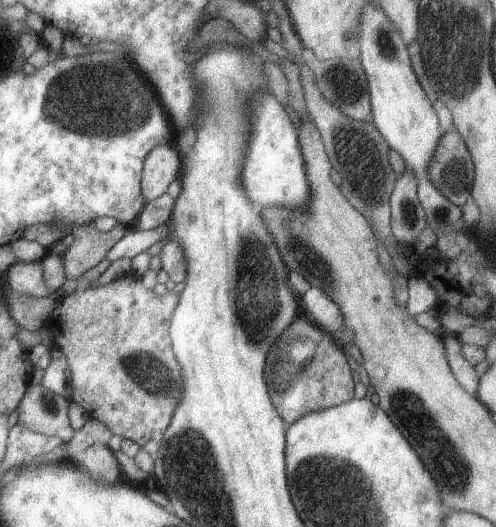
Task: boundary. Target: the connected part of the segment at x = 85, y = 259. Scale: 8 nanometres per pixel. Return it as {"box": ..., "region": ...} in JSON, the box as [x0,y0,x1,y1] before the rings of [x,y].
{"box":[62,223,128,279],"region":[[[92,223],[73,227],[74,243],[62,254],[66,279],[79,278],[96,267],[128,232],[124,224],[106,232],[96,230]]]}

